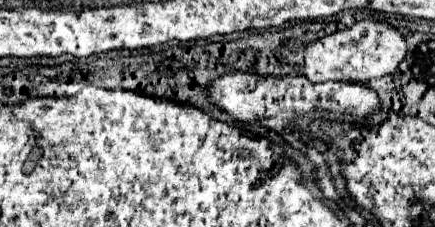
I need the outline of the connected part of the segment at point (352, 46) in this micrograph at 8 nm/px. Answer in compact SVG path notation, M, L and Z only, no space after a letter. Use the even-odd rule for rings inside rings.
M360 20L350 28L334 32L308 44L306 48L306 70L304 76L312 82L328 82L328 80L342 80L342 82L368 82L374 78L388 76L396 72L398 64L406 58L408 44L406 38L392 28L390 24L378 20Z

